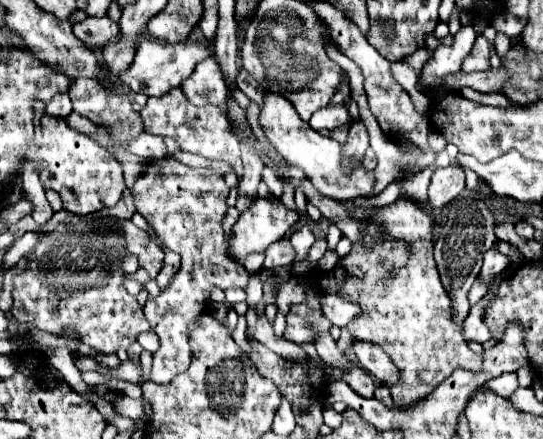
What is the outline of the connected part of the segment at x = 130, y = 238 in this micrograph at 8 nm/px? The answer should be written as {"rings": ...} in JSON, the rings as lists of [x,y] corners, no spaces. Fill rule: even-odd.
{"rings":[[[110,219],[110,221],[126,229],[126,249],[140,259],[142,283],[156,279],[164,263],[164,251],[148,237],[148,233],[138,229],[132,221],[122,221],[122,219]]]}

